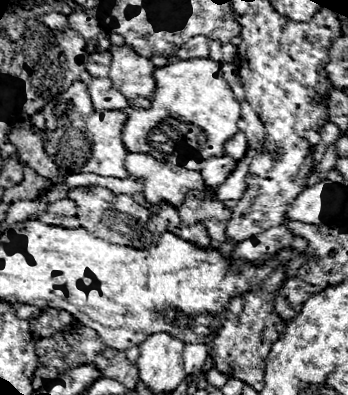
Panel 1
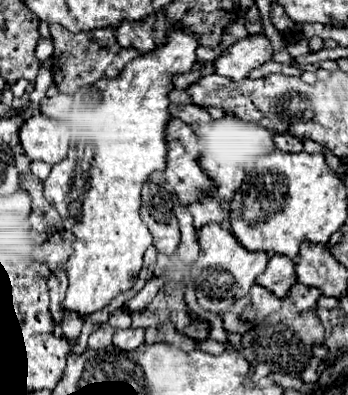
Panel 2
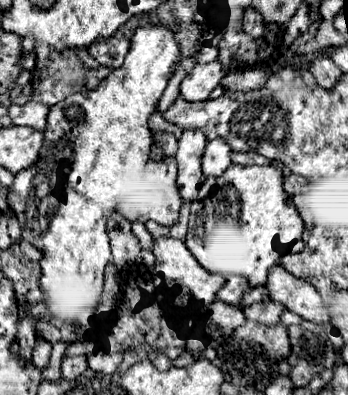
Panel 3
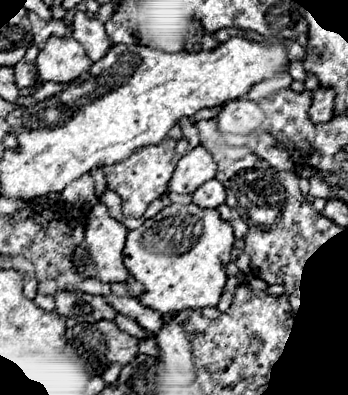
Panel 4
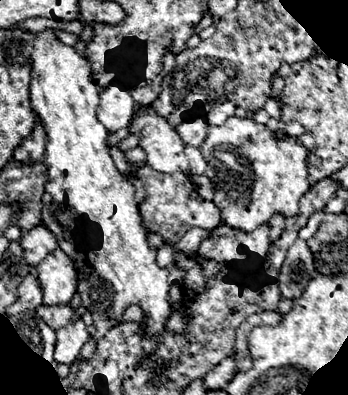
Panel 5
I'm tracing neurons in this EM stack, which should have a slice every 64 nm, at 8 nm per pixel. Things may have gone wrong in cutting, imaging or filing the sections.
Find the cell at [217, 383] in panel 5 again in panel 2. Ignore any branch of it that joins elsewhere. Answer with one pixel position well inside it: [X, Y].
[130, 339]

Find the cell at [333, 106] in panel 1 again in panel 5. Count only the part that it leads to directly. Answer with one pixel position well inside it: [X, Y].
[222, 4]

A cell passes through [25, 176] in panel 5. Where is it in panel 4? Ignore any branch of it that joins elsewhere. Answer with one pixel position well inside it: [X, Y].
[133, 23]

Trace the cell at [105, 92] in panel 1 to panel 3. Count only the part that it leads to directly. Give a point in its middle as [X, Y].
[235, 288]

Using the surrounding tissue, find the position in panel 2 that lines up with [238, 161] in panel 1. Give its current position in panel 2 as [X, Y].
[270, 134]

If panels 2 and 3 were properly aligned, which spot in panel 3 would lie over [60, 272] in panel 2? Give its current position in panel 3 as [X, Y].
[23, 285]

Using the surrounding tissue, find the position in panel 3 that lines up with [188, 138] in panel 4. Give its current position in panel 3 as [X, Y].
[170, 136]

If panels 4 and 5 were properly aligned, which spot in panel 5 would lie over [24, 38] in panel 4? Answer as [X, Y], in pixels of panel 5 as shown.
[27, 321]

